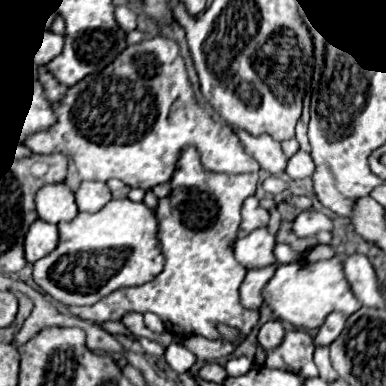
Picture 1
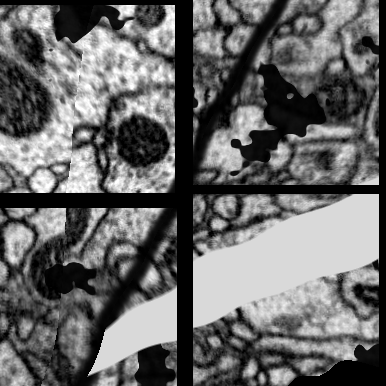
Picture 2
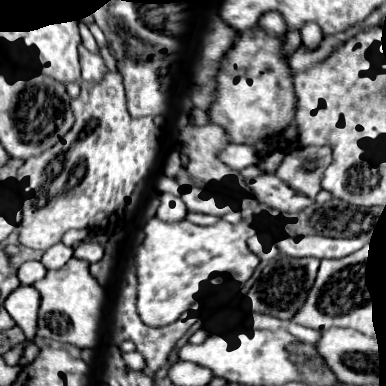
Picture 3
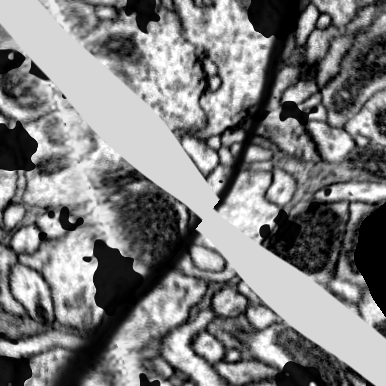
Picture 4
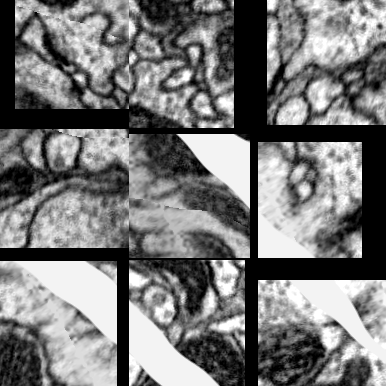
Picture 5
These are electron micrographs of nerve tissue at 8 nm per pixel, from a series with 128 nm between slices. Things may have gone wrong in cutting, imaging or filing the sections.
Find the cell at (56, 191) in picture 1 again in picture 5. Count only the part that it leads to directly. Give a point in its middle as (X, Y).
(295, 114)

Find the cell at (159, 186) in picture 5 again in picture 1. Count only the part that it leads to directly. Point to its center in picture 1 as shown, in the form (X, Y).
(295, 355)

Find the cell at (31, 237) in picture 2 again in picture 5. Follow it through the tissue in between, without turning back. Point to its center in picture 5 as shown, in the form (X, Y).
(62, 149)

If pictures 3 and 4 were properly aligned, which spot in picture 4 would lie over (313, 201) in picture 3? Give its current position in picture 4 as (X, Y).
(346, 144)

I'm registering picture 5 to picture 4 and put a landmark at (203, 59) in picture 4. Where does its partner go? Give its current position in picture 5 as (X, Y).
(293, 179)

